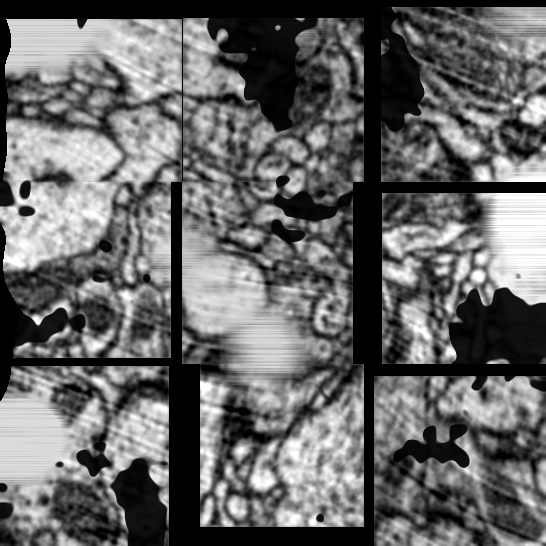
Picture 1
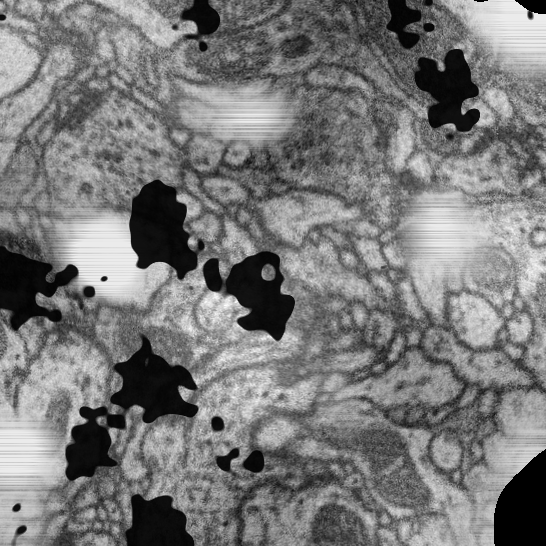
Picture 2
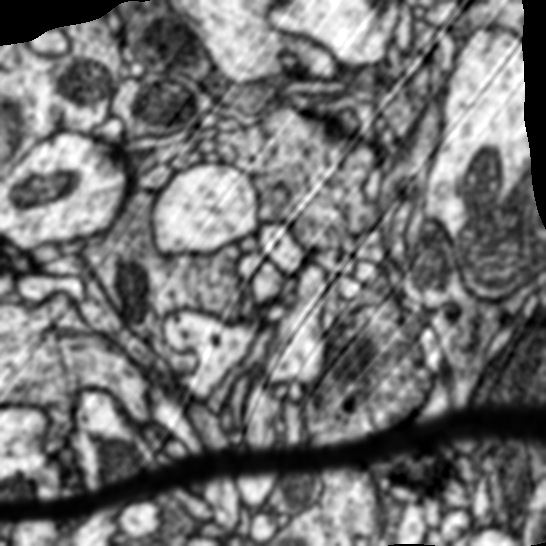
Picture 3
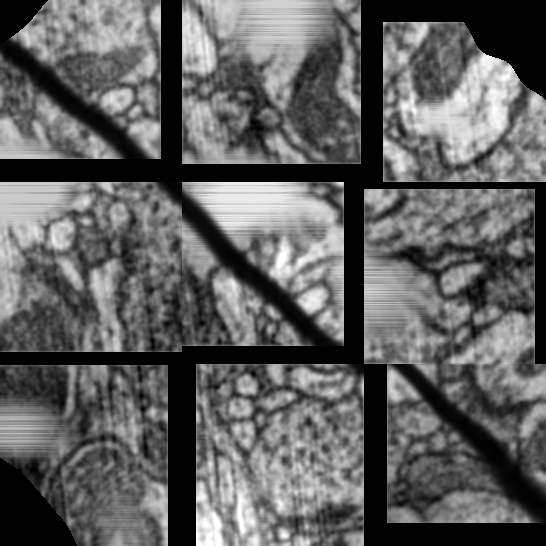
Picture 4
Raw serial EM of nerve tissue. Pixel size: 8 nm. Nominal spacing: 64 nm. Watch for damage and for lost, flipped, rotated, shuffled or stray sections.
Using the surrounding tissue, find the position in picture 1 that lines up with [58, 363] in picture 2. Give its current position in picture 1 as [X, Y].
[136, 418]

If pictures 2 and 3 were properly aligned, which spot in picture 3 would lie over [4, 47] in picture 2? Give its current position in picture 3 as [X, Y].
[374, 17]

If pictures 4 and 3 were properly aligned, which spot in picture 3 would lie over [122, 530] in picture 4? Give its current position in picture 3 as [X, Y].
[495, 202]

